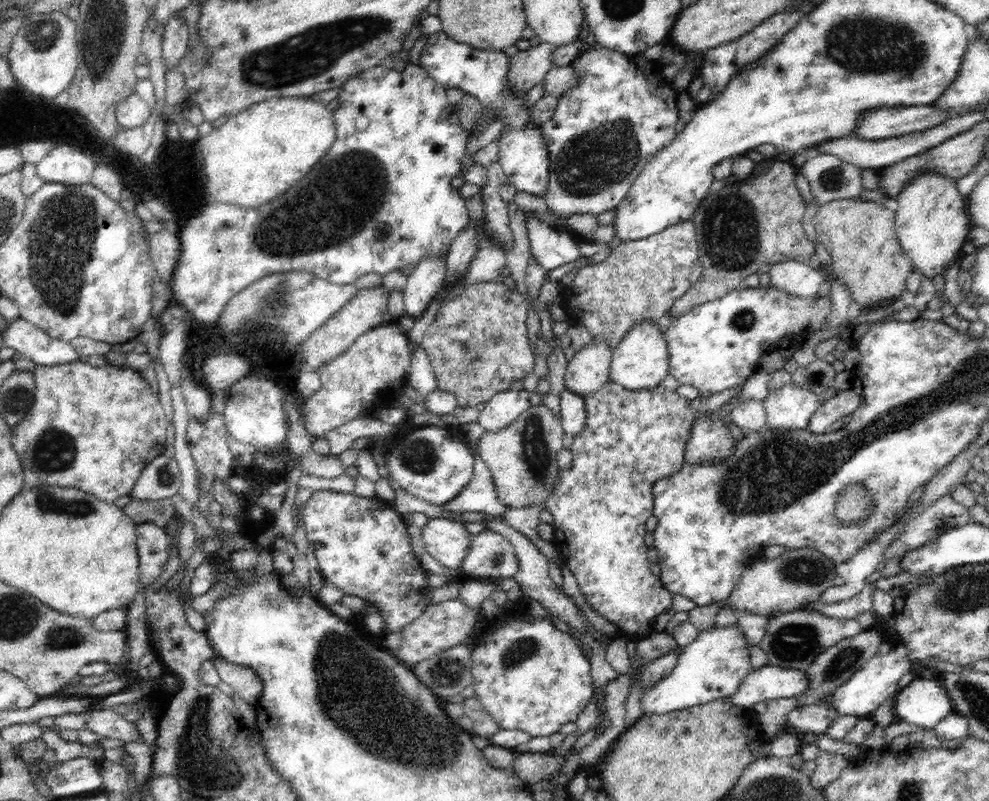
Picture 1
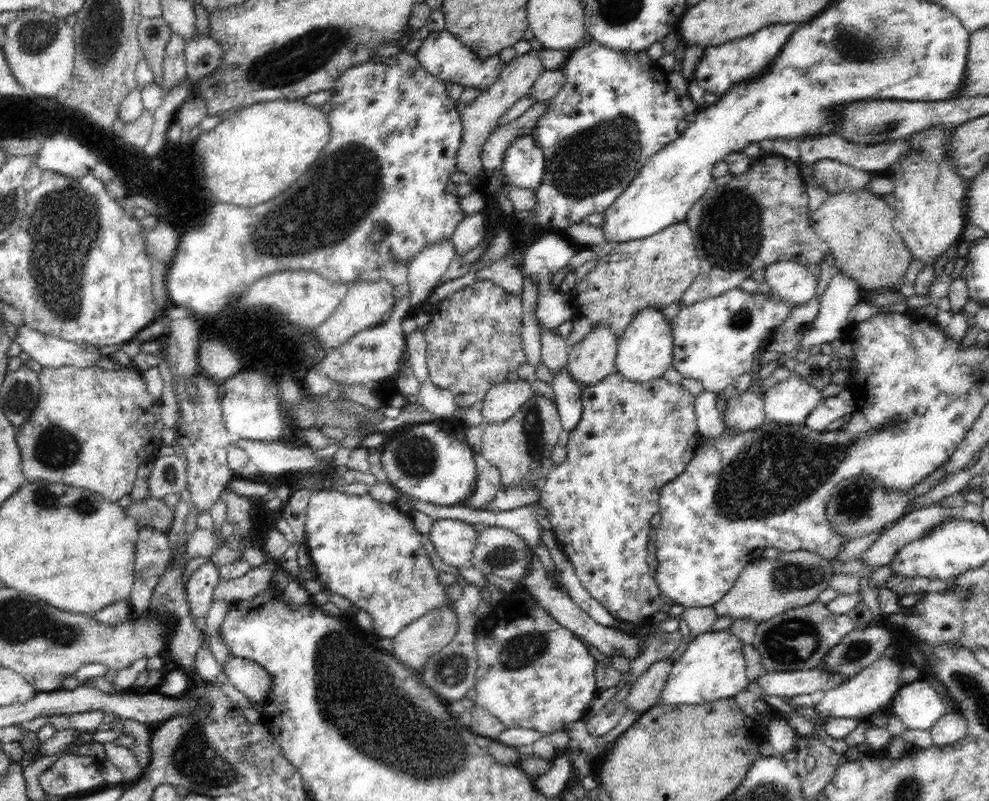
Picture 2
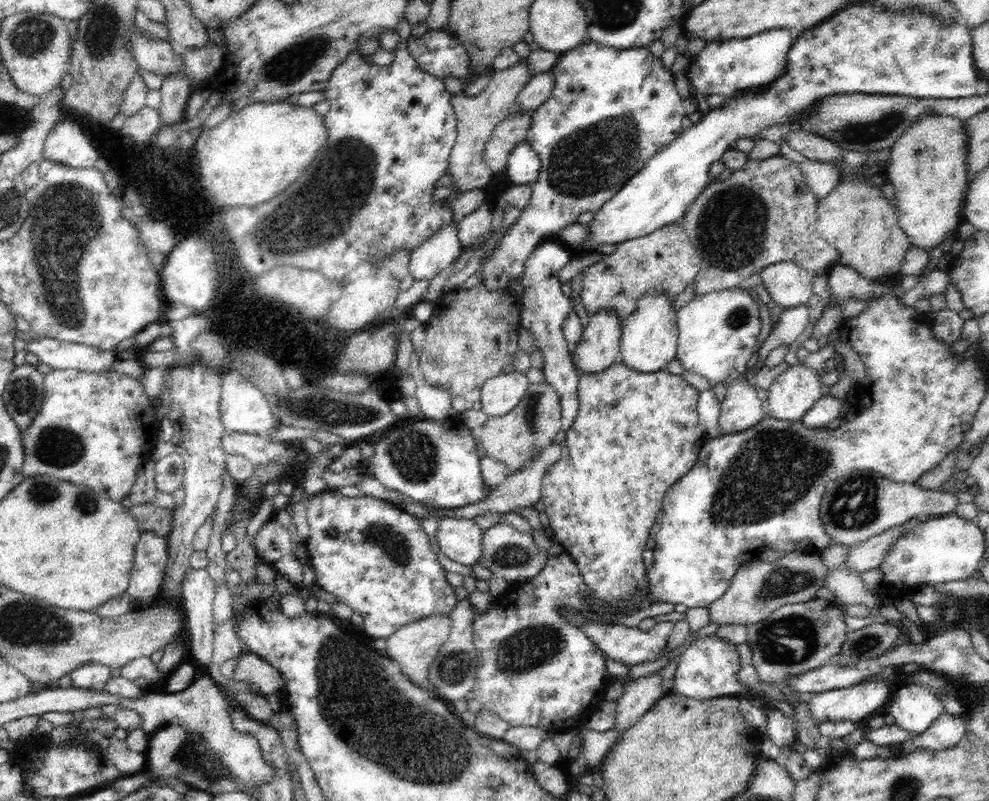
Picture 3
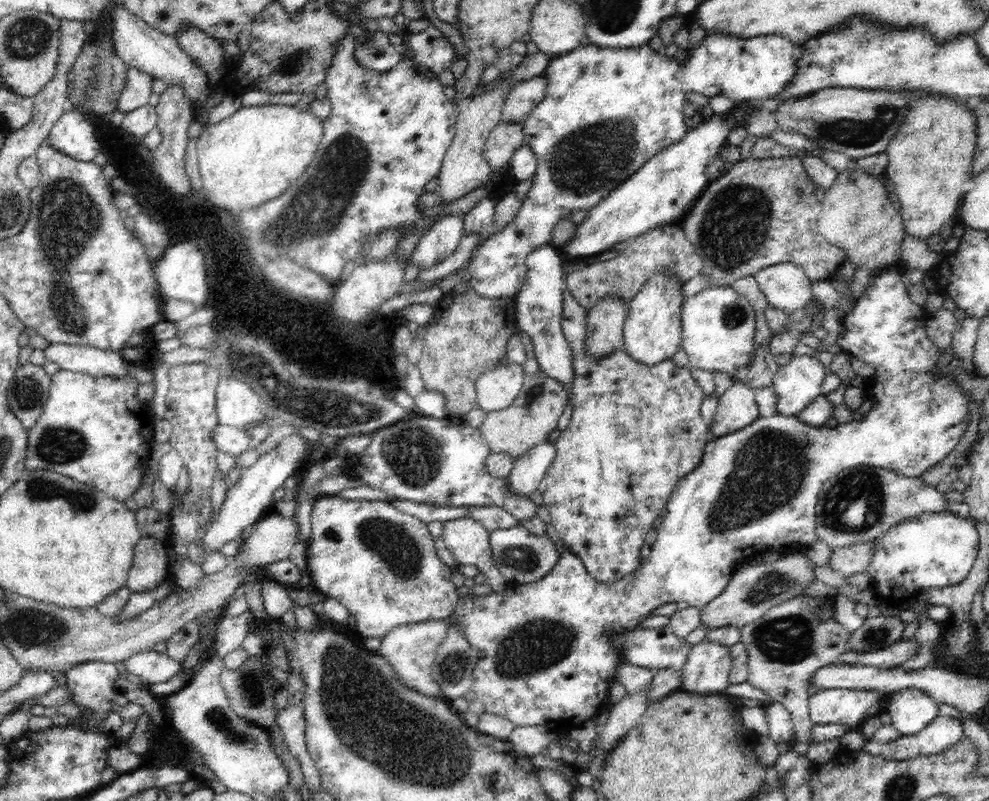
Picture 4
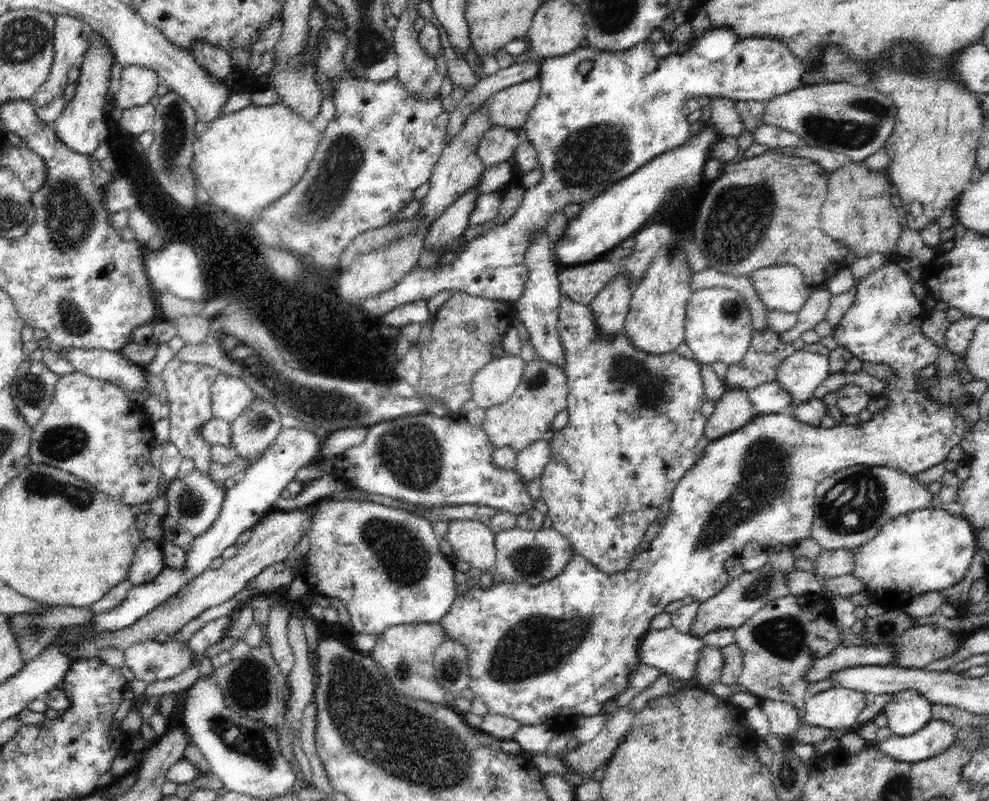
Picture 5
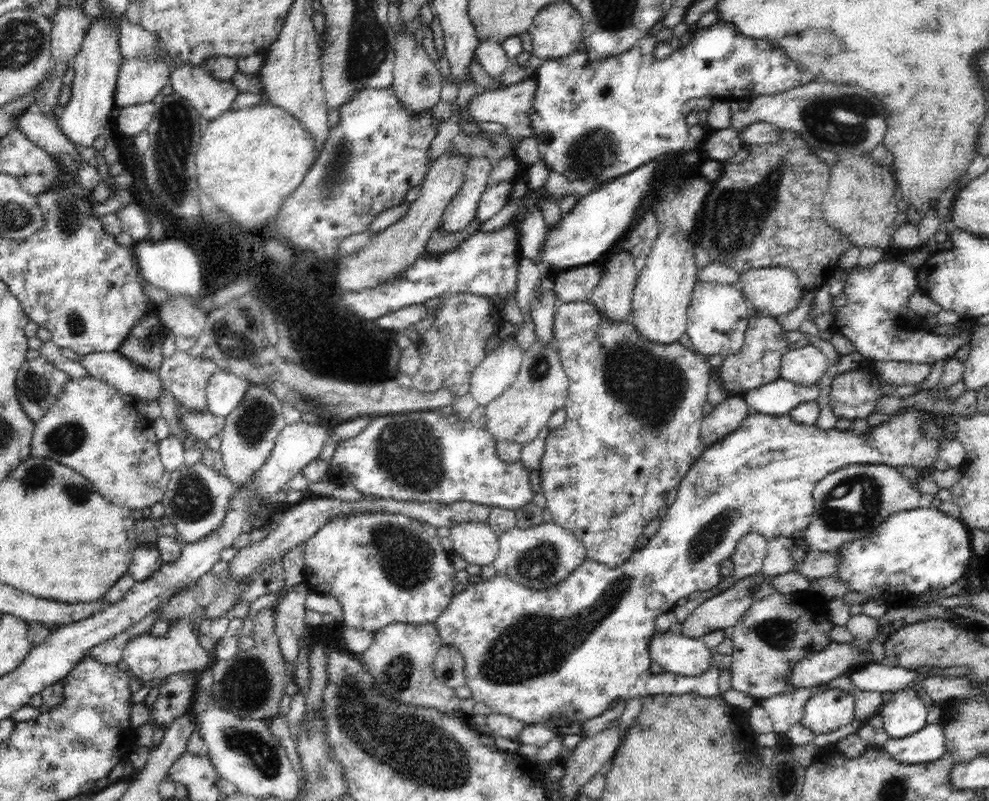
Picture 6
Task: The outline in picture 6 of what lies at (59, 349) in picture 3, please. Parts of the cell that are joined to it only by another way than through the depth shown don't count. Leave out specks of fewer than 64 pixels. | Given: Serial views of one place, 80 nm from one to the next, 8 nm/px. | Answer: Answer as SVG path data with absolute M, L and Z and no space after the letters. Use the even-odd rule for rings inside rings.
M99 352L78 355L79 363L90 377L115 386L121 393L130 394L135 400L157 401L161 387L157 372L134 365L116 352Z

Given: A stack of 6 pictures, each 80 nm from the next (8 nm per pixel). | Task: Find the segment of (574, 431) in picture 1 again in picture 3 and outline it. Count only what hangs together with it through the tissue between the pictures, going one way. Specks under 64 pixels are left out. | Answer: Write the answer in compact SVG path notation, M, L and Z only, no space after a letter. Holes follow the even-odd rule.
M551 239L542 241L527 258L523 272L522 285L524 294L520 296L521 327L534 335L536 346L544 356L544 375L546 381L559 394L561 406L561 429L568 431L578 414L577 390L580 375L572 363L572 348L564 339L562 326L568 314L574 309L574 298L568 298L562 291L558 272L575 256L571 248L560 241Z

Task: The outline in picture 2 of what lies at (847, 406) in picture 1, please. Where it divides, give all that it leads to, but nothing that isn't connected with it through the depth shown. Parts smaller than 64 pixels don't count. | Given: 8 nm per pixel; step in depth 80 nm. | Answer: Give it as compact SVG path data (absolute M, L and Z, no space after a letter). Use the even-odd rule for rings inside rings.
M846 388L835 397L820 400L818 406L808 414L805 426L817 432L826 431L828 424L842 418L845 414L854 412L856 405L851 391Z

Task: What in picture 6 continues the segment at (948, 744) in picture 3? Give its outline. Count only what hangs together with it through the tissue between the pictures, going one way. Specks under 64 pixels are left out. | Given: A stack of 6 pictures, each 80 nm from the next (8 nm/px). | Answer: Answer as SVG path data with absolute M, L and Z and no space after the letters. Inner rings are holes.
M942 722L927 724L912 736L889 738L882 749L901 763L913 765L934 762L947 753Z

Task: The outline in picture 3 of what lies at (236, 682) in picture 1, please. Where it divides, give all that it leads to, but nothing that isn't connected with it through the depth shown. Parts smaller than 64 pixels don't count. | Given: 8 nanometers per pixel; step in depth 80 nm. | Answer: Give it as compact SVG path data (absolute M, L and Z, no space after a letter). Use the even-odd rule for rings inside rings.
M240 654L234 668L235 682L245 684L262 696L270 696L279 692L284 684L282 675L268 661L255 654Z

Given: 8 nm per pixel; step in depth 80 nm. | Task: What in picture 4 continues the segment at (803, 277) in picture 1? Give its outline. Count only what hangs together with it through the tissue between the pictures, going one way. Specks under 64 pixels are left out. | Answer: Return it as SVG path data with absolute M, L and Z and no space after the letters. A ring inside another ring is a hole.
M790 261L767 266L754 277L769 306L782 310L786 315L803 312L813 298L810 279Z

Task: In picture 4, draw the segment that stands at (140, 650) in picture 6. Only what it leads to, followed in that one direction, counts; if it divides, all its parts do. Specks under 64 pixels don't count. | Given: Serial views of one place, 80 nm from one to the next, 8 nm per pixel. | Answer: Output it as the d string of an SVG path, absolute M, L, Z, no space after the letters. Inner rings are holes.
M153 648L144 650L144 652L136 652L123 663L128 674L140 676L147 686L166 682L183 669L182 662L168 657L166 652L158 653Z

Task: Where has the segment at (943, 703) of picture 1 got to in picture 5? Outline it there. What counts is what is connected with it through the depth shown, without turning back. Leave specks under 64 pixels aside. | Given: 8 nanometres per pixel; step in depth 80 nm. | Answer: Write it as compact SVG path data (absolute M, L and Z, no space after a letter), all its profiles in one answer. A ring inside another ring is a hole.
M914 689L903 690L890 695L890 702L887 703L882 712L887 717L887 725L892 731L892 735L903 737L918 732L930 722L930 719L932 719L932 703L924 698L920 691Z

